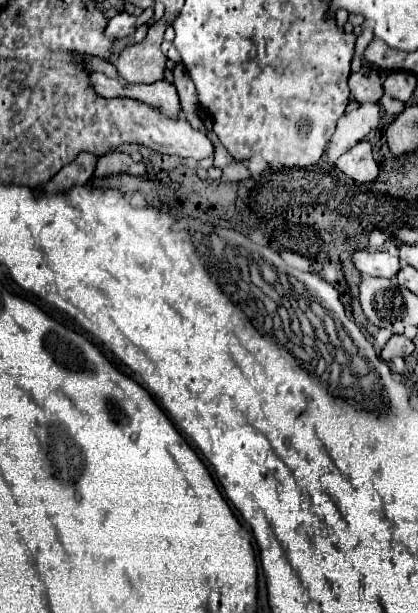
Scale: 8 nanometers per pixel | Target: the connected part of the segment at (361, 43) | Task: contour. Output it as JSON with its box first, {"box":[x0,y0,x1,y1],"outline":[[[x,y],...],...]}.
{"box":[353,23,373,63],"outline":[[[365,23],[363,25],[365,31],[357,37],[357,45],[355,45],[355,57],[353,57],[353,63],[363,63],[363,51],[367,49],[367,45],[373,41],[373,31],[371,31],[371,25]]]}

